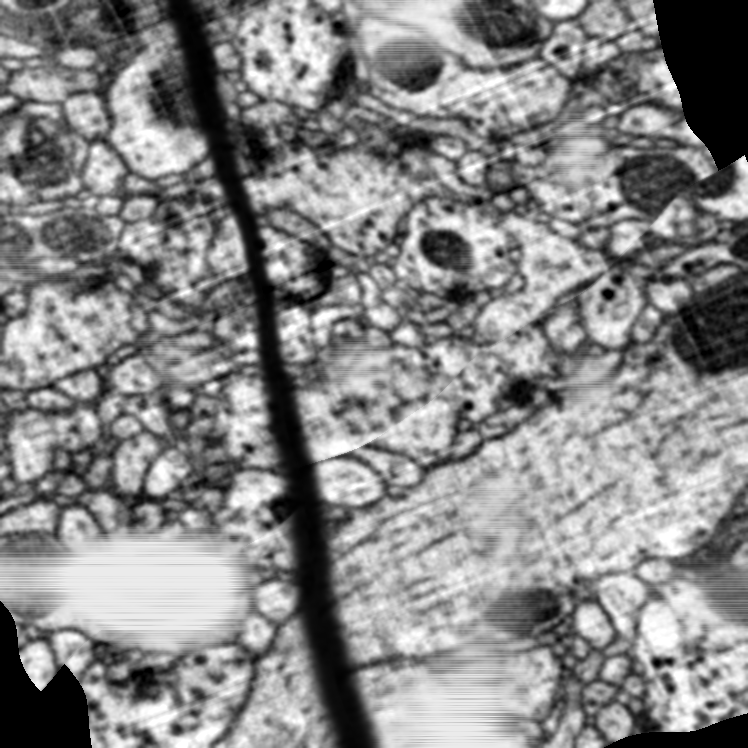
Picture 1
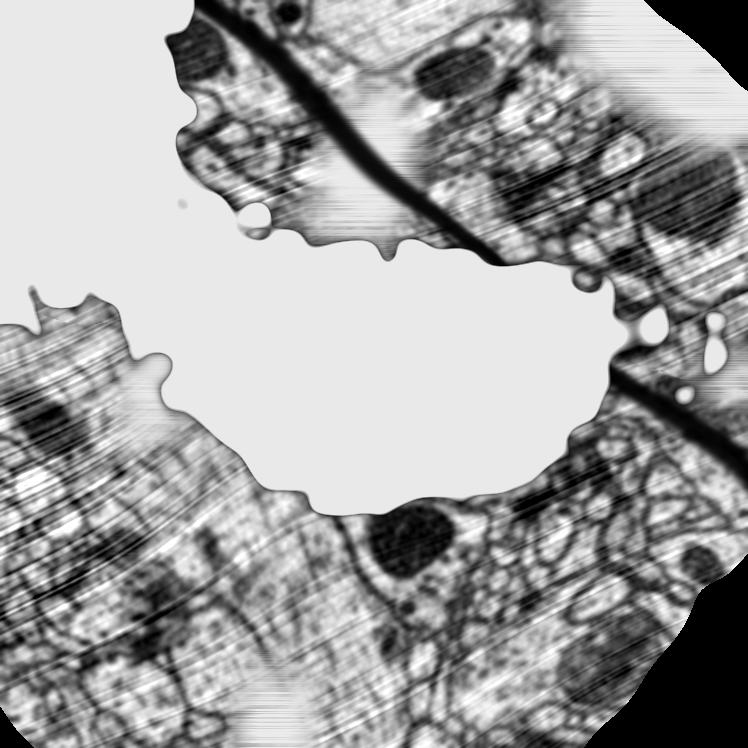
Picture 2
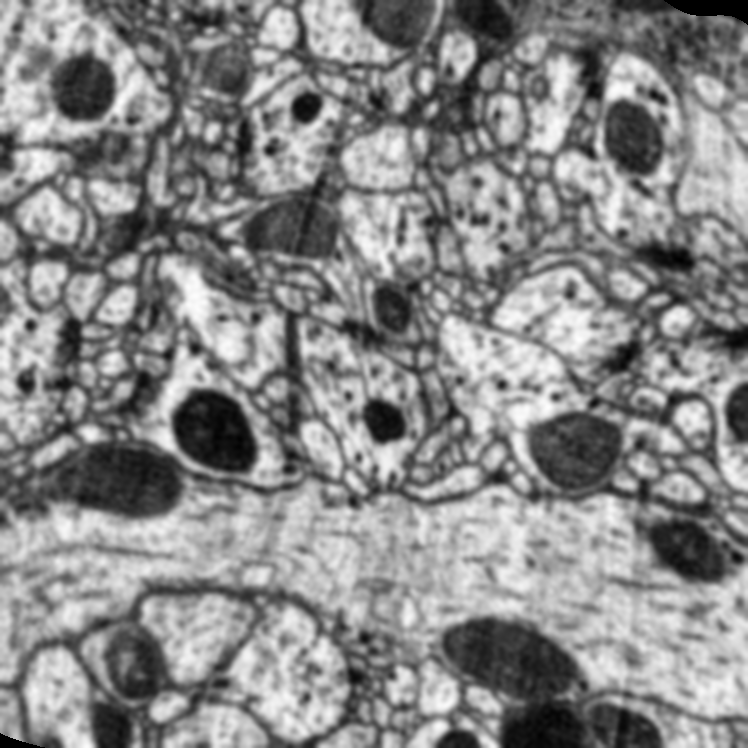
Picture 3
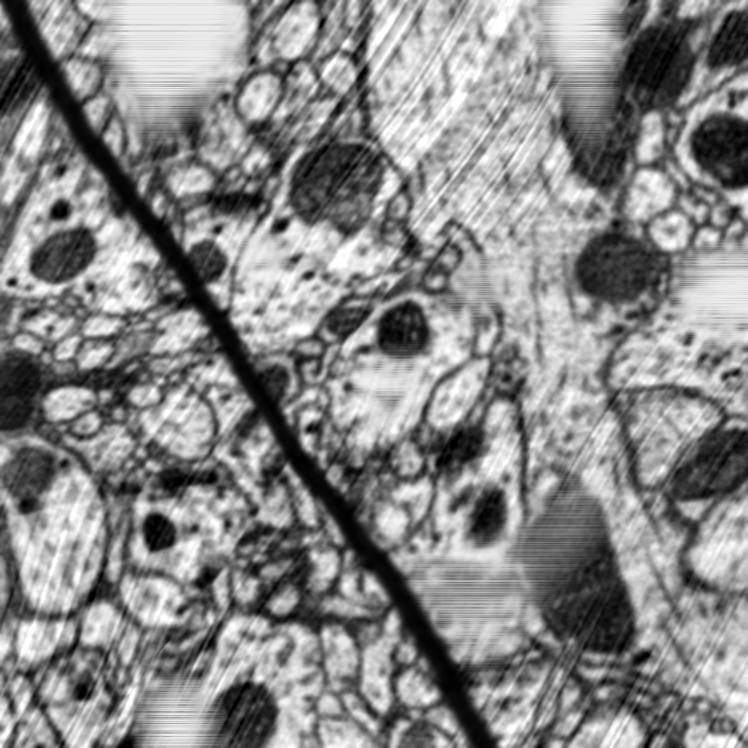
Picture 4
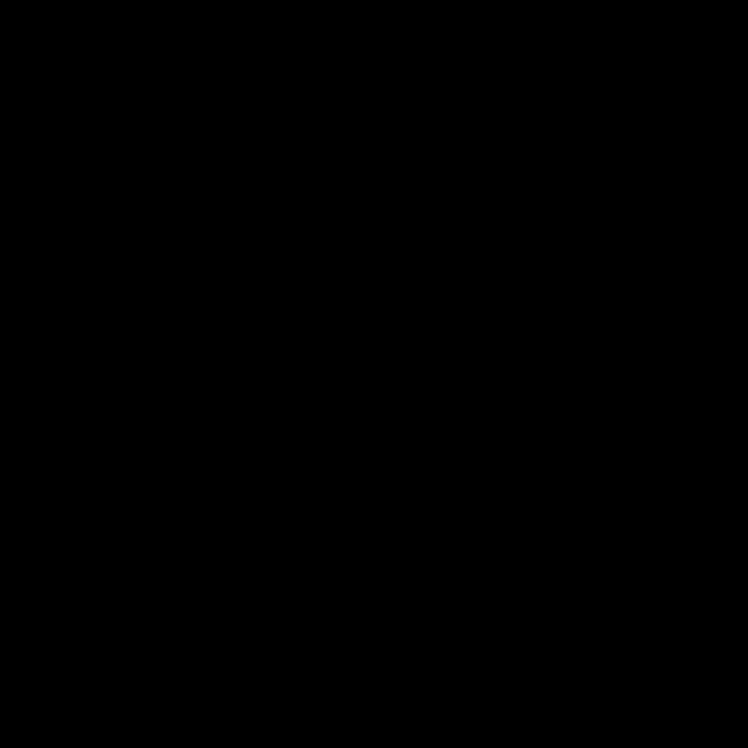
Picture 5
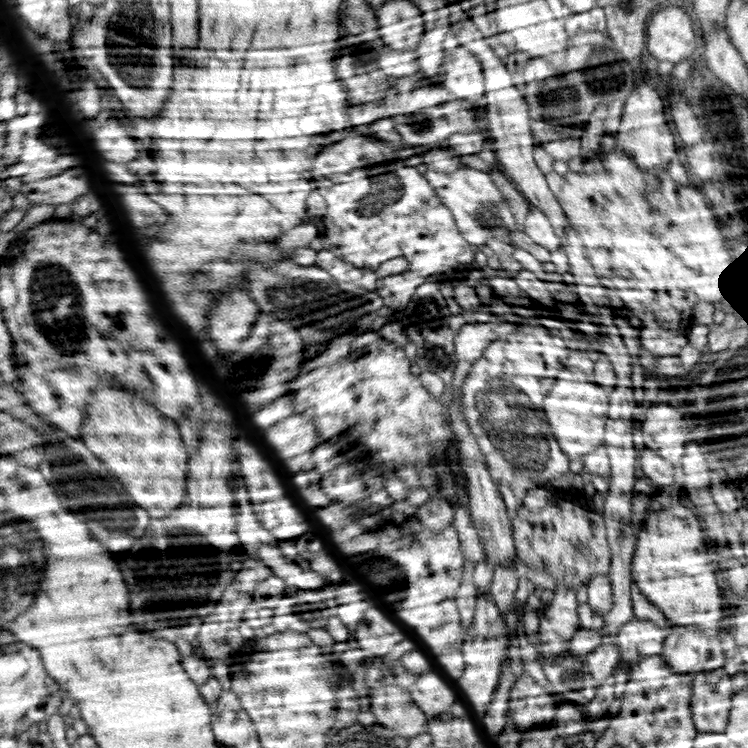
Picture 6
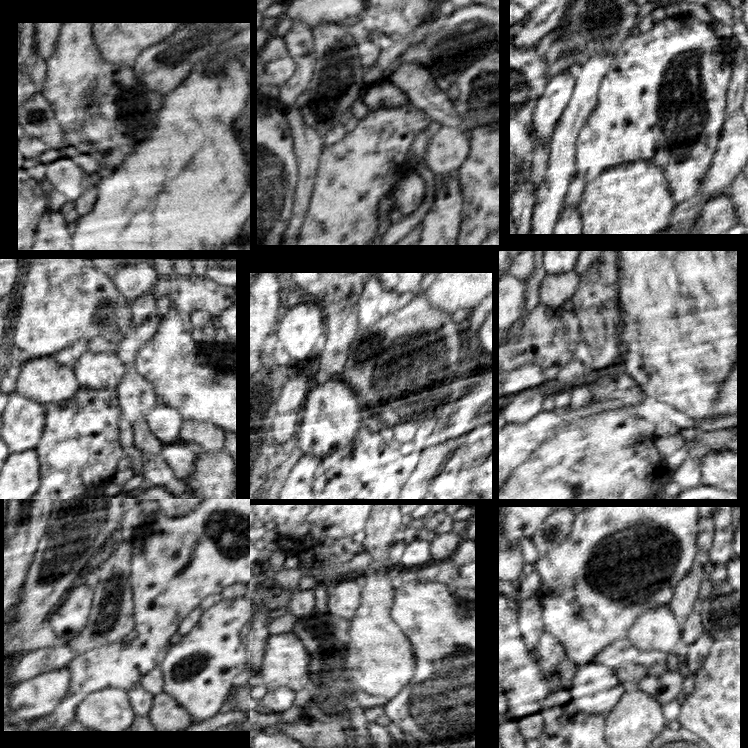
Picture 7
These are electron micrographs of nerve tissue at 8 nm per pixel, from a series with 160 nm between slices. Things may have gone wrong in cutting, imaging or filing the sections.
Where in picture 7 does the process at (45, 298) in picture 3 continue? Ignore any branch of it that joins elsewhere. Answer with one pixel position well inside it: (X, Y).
(597, 690)

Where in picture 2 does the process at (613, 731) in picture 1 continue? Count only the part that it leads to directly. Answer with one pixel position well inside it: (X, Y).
(22, 605)

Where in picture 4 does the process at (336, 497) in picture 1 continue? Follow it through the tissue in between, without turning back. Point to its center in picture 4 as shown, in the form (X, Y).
(452, 402)

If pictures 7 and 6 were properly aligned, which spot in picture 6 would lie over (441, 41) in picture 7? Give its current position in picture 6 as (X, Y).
(330, 294)

